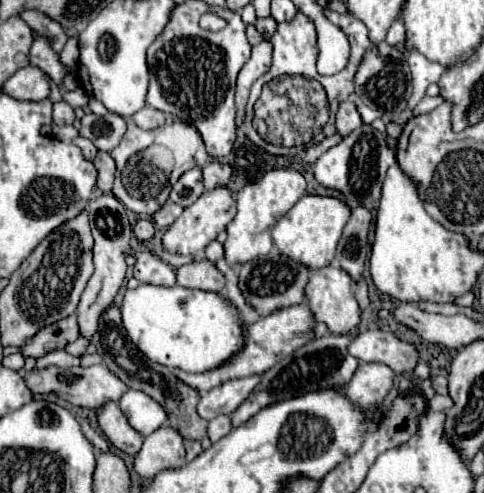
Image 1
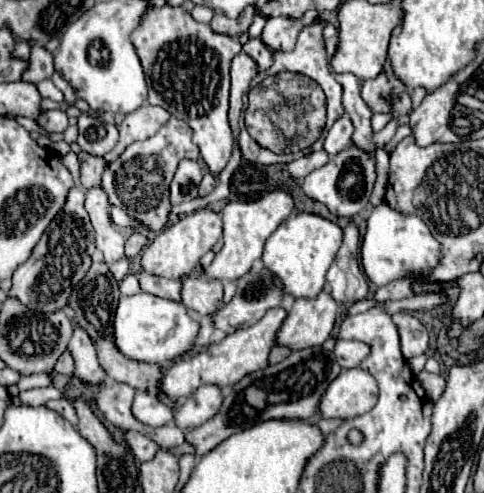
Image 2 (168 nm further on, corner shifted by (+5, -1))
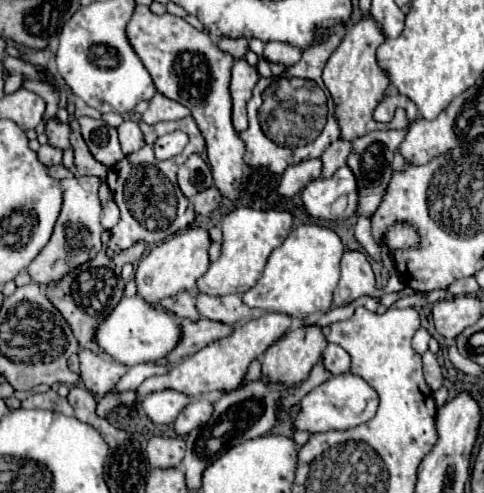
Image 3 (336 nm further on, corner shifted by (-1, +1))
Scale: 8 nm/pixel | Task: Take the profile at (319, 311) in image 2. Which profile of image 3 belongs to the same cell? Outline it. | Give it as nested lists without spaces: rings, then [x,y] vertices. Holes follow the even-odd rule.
[[[300,324],[290,328],[280,340],[276,340],[262,356],[264,378],[284,378],[284,382],[302,382],[308,378],[312,366],[320,360],[322,350],[326,348],[326,336],[316,324]]]

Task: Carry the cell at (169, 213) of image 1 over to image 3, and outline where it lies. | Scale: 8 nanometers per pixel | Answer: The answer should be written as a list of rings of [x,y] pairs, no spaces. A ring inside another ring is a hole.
[[[238,58],[232,68],[232,82],[230,82],[230,94],[232,94],[232,122],[238,132],[248,128],[246,120],[246,104],[252,98],[252,88],[258,82],[258,70],[256,66],[250,66],[246,58]]]

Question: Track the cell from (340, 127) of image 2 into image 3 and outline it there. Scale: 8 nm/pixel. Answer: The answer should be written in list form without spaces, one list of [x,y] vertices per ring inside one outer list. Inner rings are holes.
[[[338,138],[334,140],[322,154],[322,162],[324,162],[324,170],[322,170],[322,176],[332,176],[332,172],[336,172],[340,166],[346,164],[346,158],[348,154],[352,152],[352,142],[350,140],[344,140],[344,138]]]

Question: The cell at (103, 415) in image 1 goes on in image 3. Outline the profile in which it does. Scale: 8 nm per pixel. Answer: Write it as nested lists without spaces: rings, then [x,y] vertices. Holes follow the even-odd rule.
[[[152,436],[148,440],[146,452],[148,452],[148,462],[152,468],[180,466],[186,452],[186,442],[182,436],[174,436],[174,438]]]

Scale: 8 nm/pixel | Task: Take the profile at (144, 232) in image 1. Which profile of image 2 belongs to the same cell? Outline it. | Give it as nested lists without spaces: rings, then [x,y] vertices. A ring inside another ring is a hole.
[[[134,232],[134,234],[126,240],[126,258],[134,258],[144,246],[146,246],[146,238],[144,238],[140,232]]]

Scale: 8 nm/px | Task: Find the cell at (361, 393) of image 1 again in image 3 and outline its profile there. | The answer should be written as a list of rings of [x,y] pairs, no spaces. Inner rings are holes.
[[[344,372],[332,376],[310,394],[300,400],[300,414],[296,414],[294,428],[296,430],[310,430],[310,432],[328,432],[328,430],[346,430],[368,422],[378,410],[378,394],[376,390],[360,376],[352,372]]]

